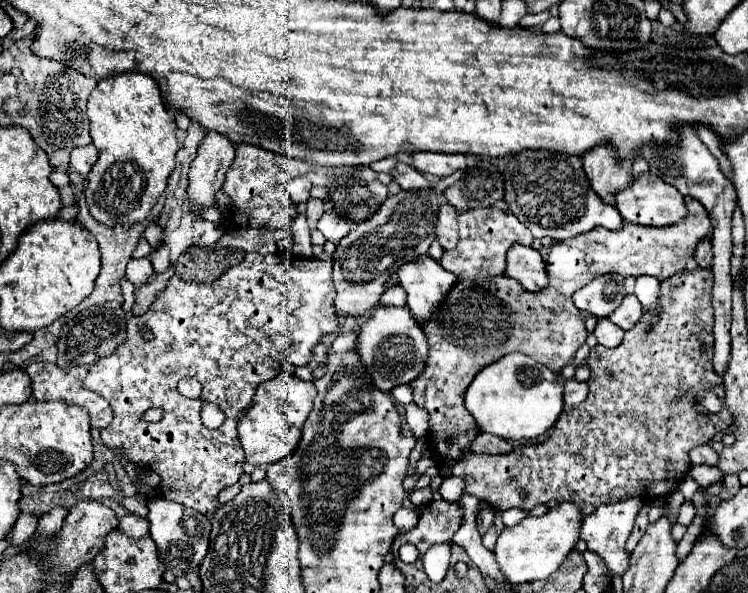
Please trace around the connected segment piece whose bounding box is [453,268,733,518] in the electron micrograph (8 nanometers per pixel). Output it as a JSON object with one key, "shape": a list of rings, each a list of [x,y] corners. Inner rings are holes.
{"shape":[[[695,268],[695,270],[681,270],[679,274],[671,276],[671,278],[665,278],[661,280],[661,294],[659,294],[659,310],[649,310],[641,316],[641,322],[637,322],[631,330],[625,332],[625,338],[621,342],[621,346],[617,348],[605,348],[605,346],[595,346],[587,358],[587,364],[589,364],[589,370],[591,370],[591,376],[587,380],[587,386],[589,386],[589,396],[585,398],[585,402],[581,402],[579,406],[571,408],[571,410],[563,410],[563,414],[559,416],[559,422],[555,422],[549,438],[541,444],[525,444],[525,446],[517,446],[513,452],[509,454],[495,454],[495,456],[489,456],[489,454],[475,454],[475,452],[467,452],[457,464],[455,464],[455,470],[453,474],[455,476],[461,476],[465,480],[465,492],[467,494],[473,494],[477,496],[479,500],[487,502],[491,508],[495,510],[509,510],[513,506],[517,508],[523,508],[525,512],[531,512],[537,504],[547,504],[549,500],[555,500],[555,502],[573,502],[581,508],[581,516],[587,518],[597,506],[601,504],[615,504],[615,502],[623,502],[627,498],[641,498],[641,500],[655,500],[655,498],[661,498],[661,496],[667,496],[671,494],[681,482],[683,482],[683,476],[687,476],[687,472],[691,470],[691,458],[689,458],[689,452],[691,448],[699,446],[699,444],[709,444],[713,440],[715,434],[721,434],[721,432],[727,432],[729,426],[731,426],[731,412],[725,404],[725,386],[723,386],[723,376],[719,376],[713,368],[713,306],[711,306],[711,288],[713,288],[713,270],[711,268]],[[699,392],[715,392],[719,396],[719,400],[723,402],[721,406],[721,412],[717,414],[699,414],[697,412],[697,404],[699,404],[699,398],[697,394]]]}

